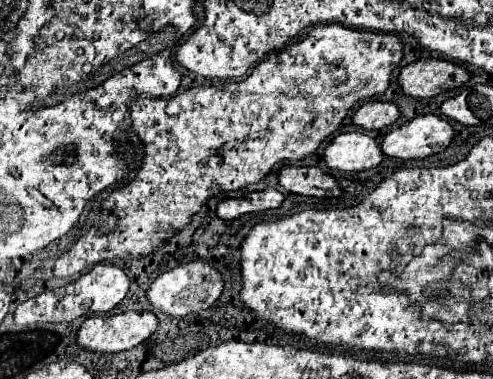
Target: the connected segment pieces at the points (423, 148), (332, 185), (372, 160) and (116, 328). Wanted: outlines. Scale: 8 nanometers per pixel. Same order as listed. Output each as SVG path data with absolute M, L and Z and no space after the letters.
M433 114L417 116L383 138L383 152L399 160L425 160L431 154L447 150L455 136L451 124Z
M317 166L283 168L279 174L279 184L281 188L301 196L315 196L315 198L327 198L329 194L333 194L333 198L341 196L341 188L335 182L335 178Z
M353 130L335 136L325 148L325 162L333 170L361 172L383 162L381 146L365 132Z
M147 310L121 312L115 316L91 316L81 324L77 342L85 350L121 352L145 342L157 330L157 326L157 316Z

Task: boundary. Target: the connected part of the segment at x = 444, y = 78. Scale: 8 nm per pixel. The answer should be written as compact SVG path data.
M421 58L407 64L399 74L399 84L407 96L413 98L433 98L447 90L461 88L471 74L449 60Z

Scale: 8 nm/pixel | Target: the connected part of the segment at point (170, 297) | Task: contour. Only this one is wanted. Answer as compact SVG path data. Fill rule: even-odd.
M195 260L195 262L181 264L173 270L167 270L165 274L161 274L147 290L147 300L153 304L155 310L161 310L169 316L183 318L187 314L211 308L223 294L223 288L225 288L225 280L223 280L221 272L217 272L209 262Z

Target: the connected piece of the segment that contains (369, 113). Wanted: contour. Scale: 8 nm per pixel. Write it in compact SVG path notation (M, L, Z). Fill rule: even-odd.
M365 102L353 116L353 124L363 130L381 130L399 120L401 112L393 102Z

